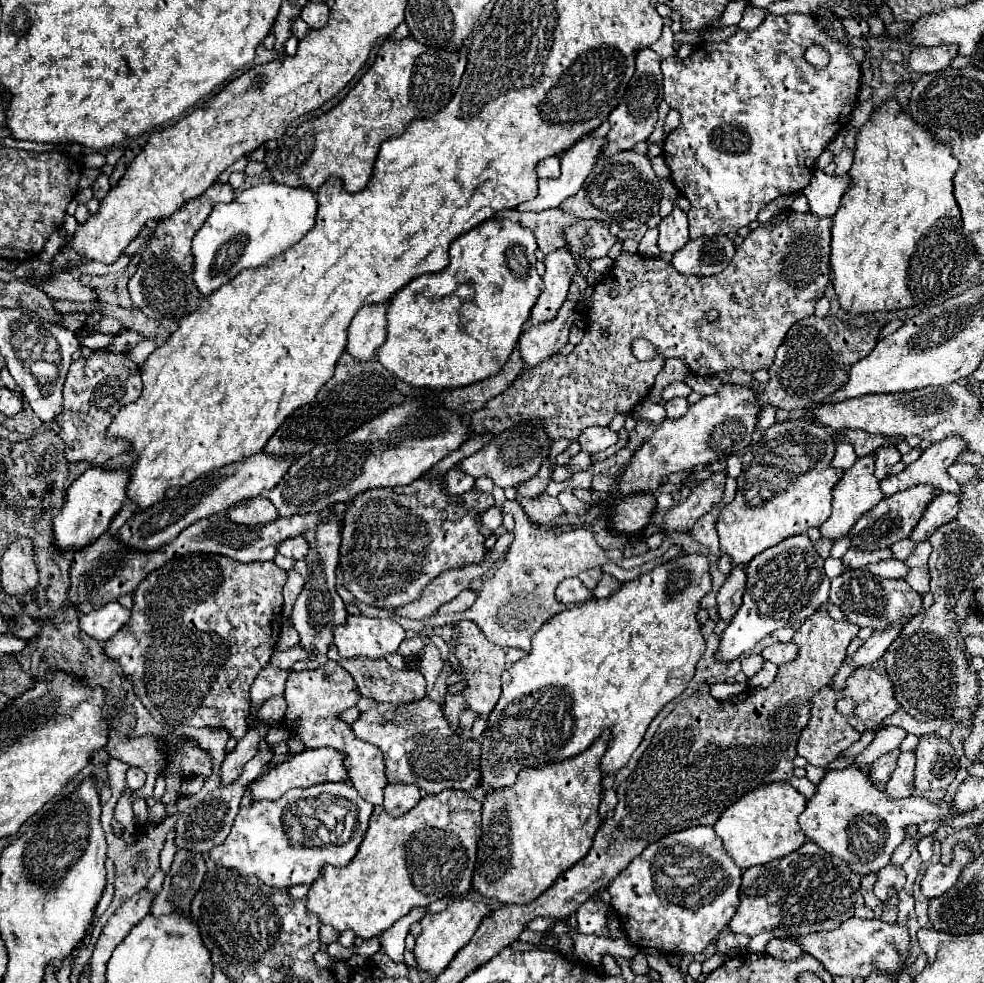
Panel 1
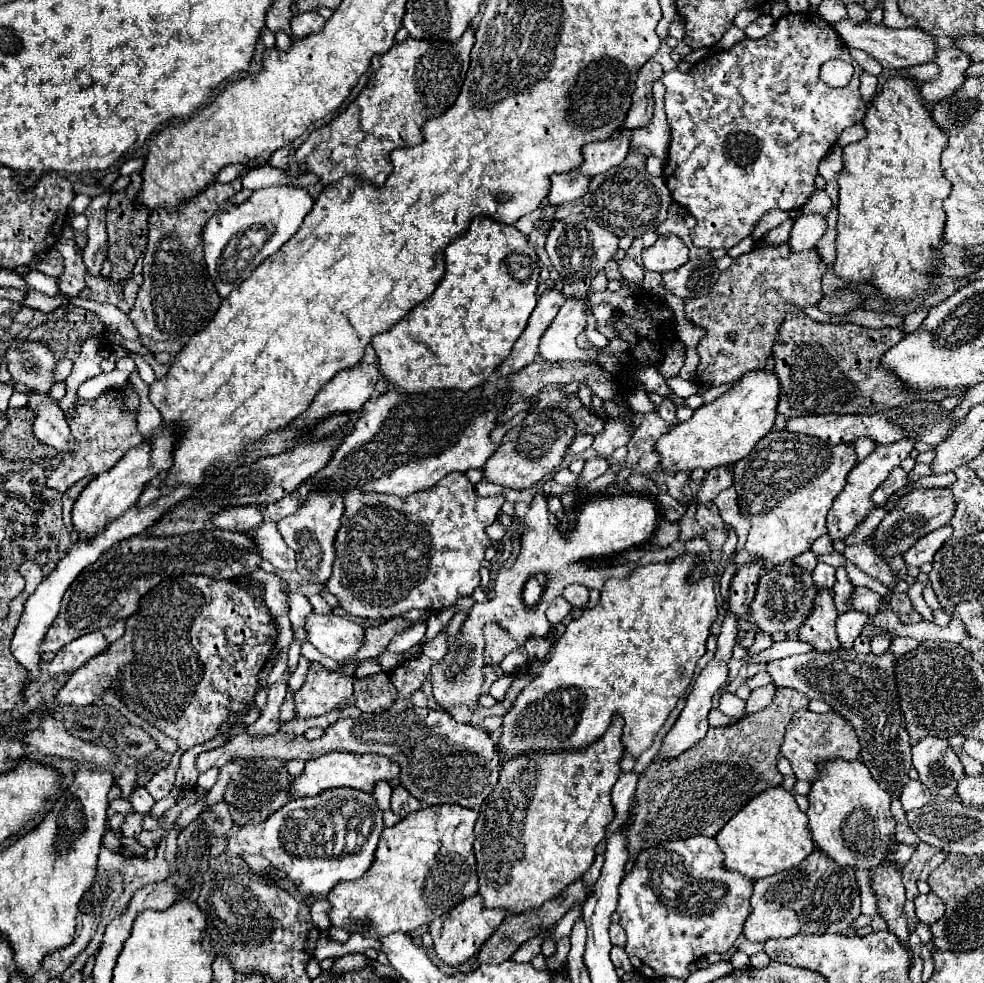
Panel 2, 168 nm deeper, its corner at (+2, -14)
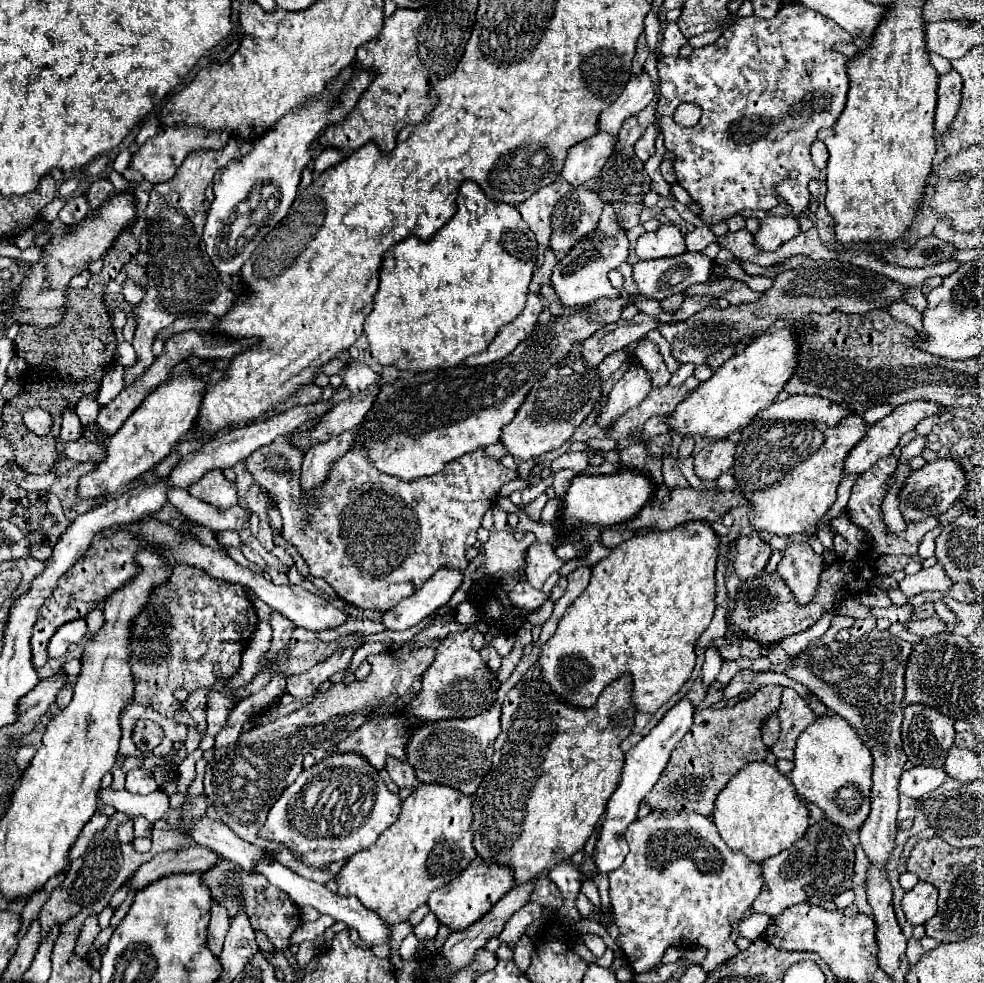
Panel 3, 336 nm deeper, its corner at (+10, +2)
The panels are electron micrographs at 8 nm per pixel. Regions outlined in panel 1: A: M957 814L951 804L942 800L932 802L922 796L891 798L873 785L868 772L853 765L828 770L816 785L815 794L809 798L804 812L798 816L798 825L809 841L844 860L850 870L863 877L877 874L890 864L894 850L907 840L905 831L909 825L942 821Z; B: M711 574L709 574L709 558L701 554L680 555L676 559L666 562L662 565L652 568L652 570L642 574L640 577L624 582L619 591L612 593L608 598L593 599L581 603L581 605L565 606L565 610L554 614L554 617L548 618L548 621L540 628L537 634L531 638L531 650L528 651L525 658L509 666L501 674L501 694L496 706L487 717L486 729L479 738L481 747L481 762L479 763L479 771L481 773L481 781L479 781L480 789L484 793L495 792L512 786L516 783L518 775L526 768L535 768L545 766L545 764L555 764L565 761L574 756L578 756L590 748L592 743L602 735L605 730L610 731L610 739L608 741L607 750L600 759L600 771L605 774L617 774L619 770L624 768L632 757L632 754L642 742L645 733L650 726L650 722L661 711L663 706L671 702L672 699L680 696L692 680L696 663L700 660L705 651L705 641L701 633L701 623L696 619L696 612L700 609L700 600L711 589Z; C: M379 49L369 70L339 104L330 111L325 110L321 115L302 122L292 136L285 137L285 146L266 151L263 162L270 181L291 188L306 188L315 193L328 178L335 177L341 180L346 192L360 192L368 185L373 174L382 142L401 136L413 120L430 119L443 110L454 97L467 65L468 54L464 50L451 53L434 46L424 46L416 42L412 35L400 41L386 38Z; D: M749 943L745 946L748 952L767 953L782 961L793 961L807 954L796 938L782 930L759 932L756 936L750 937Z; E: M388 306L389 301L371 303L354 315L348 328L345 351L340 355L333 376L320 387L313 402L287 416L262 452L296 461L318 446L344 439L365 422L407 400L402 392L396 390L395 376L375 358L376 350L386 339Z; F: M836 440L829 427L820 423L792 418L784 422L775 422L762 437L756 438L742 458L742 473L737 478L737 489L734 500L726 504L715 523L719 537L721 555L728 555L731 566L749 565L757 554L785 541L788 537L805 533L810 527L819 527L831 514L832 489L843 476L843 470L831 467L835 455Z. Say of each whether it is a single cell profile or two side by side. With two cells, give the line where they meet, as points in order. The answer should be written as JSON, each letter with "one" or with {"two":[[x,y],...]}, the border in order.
{"A":"one","B":"one","C":"one","D":{"two":[[791,938],[772,938],[765,945],[765,952]]},"E":{"two":[[345,351],[359,360],[374,358]]},"F":"one"}

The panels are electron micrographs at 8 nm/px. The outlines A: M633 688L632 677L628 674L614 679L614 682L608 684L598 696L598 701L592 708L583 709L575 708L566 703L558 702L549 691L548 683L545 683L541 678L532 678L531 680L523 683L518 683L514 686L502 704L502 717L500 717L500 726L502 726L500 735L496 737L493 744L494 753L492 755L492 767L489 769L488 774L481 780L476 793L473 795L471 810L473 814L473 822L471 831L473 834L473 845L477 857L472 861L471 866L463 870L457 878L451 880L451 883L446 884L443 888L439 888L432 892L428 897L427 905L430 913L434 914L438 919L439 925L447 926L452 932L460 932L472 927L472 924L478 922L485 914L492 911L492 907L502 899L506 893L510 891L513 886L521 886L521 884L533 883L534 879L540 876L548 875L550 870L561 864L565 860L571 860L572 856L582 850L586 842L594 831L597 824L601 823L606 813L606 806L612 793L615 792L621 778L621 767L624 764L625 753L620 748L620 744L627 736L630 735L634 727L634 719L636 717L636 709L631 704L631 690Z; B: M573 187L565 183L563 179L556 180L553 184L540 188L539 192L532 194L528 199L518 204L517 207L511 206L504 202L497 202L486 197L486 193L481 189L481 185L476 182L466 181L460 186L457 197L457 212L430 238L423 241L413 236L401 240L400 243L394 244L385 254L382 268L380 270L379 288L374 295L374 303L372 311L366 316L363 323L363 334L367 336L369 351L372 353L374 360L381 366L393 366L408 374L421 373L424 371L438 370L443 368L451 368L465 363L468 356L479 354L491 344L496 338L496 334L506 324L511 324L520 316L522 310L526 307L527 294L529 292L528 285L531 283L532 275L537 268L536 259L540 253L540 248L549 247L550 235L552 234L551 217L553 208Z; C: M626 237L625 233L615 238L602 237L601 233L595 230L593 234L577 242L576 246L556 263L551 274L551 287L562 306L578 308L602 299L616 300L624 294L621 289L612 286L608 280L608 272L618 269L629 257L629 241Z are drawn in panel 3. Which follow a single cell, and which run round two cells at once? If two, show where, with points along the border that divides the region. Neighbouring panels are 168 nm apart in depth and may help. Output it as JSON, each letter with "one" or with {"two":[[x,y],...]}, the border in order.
{"A":{"two":[[477,857],[479,856],[489,865],[506,866],[511,871],[512,881],[515,884]]},"B":{"two":[[517,207],[521,219],[534,234],[535,240],[540,247]]},"C":"one"}

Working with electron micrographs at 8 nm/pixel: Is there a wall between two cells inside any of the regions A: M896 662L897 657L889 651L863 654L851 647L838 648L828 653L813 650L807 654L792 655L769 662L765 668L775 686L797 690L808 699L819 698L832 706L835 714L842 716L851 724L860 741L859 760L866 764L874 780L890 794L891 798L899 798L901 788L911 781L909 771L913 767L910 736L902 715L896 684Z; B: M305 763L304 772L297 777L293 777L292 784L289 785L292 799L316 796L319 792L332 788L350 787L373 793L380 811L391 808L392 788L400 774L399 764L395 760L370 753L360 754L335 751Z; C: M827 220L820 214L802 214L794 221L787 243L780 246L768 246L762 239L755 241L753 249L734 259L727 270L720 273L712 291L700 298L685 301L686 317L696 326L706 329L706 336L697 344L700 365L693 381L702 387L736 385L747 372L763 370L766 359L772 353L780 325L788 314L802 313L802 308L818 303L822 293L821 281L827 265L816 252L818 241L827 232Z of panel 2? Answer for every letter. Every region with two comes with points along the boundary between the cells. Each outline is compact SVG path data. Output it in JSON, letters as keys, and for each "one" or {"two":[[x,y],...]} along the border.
{"A":"one","B":{"two":[[392,785],[387,781],[380,780],[373,787],[373,792]]},"C":{"two":[[787,243],[791,250],[797,252],[805,249],[814,249]]}}

